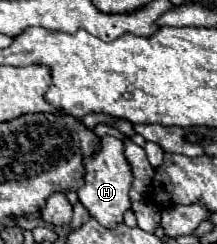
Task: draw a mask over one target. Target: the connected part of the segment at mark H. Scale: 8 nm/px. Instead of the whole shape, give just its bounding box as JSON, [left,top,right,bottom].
[76,136,132,228]

